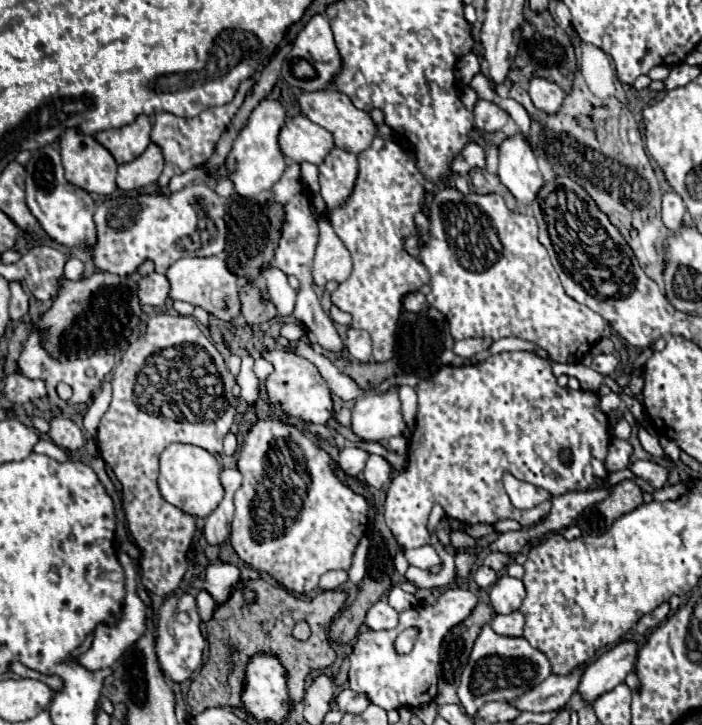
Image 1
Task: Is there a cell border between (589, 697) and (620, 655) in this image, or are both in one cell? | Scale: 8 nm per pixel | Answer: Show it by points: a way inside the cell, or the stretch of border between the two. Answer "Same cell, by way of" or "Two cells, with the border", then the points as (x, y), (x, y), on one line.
Same cell, by way of (607, 663)

